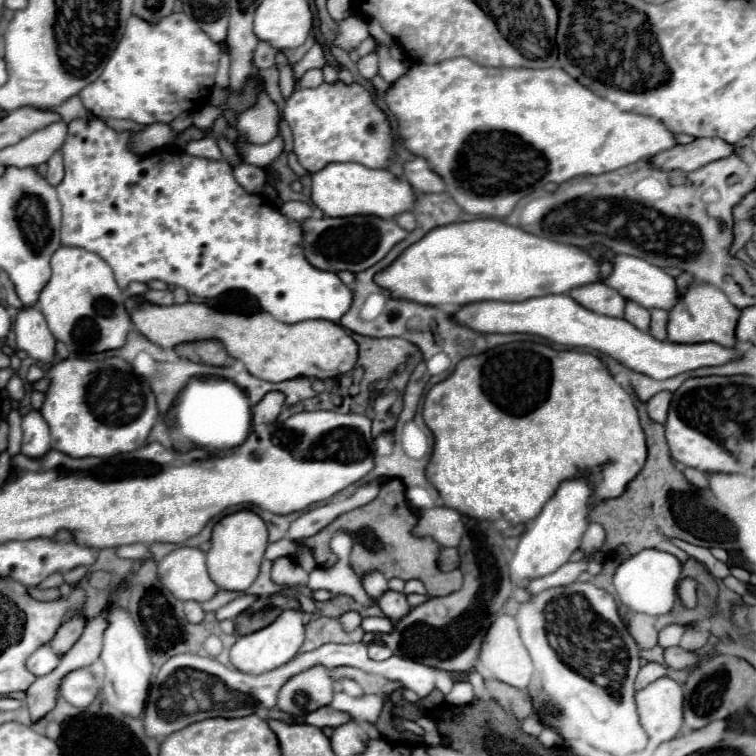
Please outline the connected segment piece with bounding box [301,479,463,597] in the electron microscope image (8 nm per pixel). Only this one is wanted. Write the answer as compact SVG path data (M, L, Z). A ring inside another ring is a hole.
M391 479L381 485L381 493L375 501L337 517L333 525L327 525L321 533L307 537L301 543L311 549L319 567L331 567L337 563L337 555L329 549L329 539L335 531L349 531L355 543L349 563L353 571L357 573L357 577L379 571L385 575L385 579L393 579L393 577L399 577L403 581L419 579L427 587L427 593L431 597L443 597L443 595L457 591L463 585L463 573L461 571L451 571L451 573L439 571L437 557L439 557L441 545L437 545L437 541L429 541L429 537L413 537L409 533L409 529L413 529L413 521L417 521L417 515L411 511L405 499L403 483L399 483L397 479Z

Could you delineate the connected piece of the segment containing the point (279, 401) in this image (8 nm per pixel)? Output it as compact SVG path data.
M277 391L267 393L265 399L253 407L253 423L275 421L283 409L283 401L285 401L285 397L281 397L281 393L277 393Z

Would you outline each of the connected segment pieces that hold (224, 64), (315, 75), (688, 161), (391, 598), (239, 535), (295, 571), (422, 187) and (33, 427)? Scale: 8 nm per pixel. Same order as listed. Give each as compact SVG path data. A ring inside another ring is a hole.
M225 51L221 53L221 59L219 59L219 69L215 75L215 87L229 89L229 55Z
M309 69L299 81L295 81L295 89L301 87L319 87L323 83L323 71L321 69Z
M719 137L713 139L695 139L687 145L675 145L667 151L661 151L651 159L651 163L659 169L681 169L681 171L695 171L711 161L725 159L733 153L733 145L721 141Z
M387 591L381 599L377 599L379 607L383 609L383 613L389 617L389 619L403 619L409 611L411 611L411 605L407 603L407 597L405 593L395 593L395 591Z
M237 511L223 517L213 527L211 549L207 551L207 569L219 589L247 591L259 575L259 567L267 549L267 527L253 511Z
M281 557L273 563L271 579L273 579L273 583L285 585L289 589L295 589L299 585L307 585L307 573L289 557Z
M417 157L413 161L407 161L403 165L403 177L419 191L419 193L443 193L445 191L445 183L441 181L441 177L437 177L425 159Z
M31 411L23 417L23 445L21 453L31 459L41 459L51 451L49 427L39 411Z

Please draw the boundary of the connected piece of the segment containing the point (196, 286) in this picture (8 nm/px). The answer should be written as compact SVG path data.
M77 119L69 123L69 135L61 149L65 157L65 179L57 187L63 207L61 241L81 247L105 259L125 289L131 281L159 279L183 287L201 299L213 299L225 291L241 289L259 299L263 311L283 323L307 319L339 321L353 303L353 291L337 273L319 271L301 253L301 227L265 203L261 195L247 193L233 177L227 161L211 161L187 153L161 159L161 153L137 157L129 151L129 131L115 131L99 119Z

